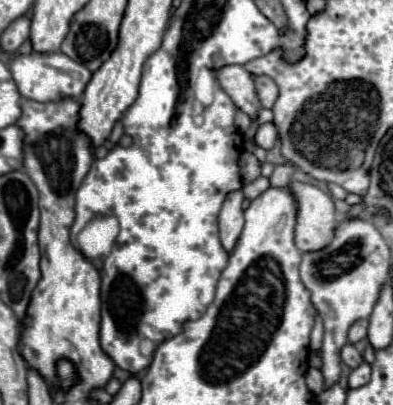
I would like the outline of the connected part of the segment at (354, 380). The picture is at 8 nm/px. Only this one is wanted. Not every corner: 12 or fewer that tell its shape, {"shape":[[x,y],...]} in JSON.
{"shape":[[361,362],[349,374],[349,388],[361,388],[369,382],[371,364]]}

